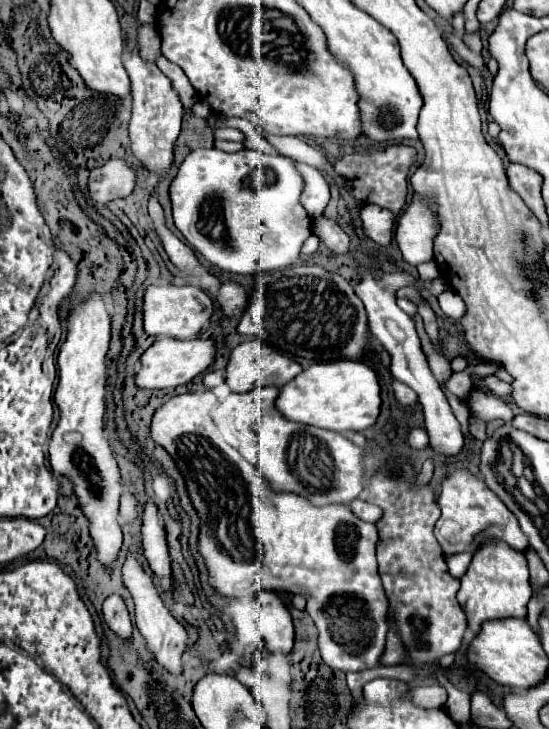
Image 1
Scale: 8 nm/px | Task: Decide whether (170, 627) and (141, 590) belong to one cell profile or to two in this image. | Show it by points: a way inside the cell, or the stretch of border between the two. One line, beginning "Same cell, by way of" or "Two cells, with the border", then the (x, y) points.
Same cell, by way of (171, 626)

